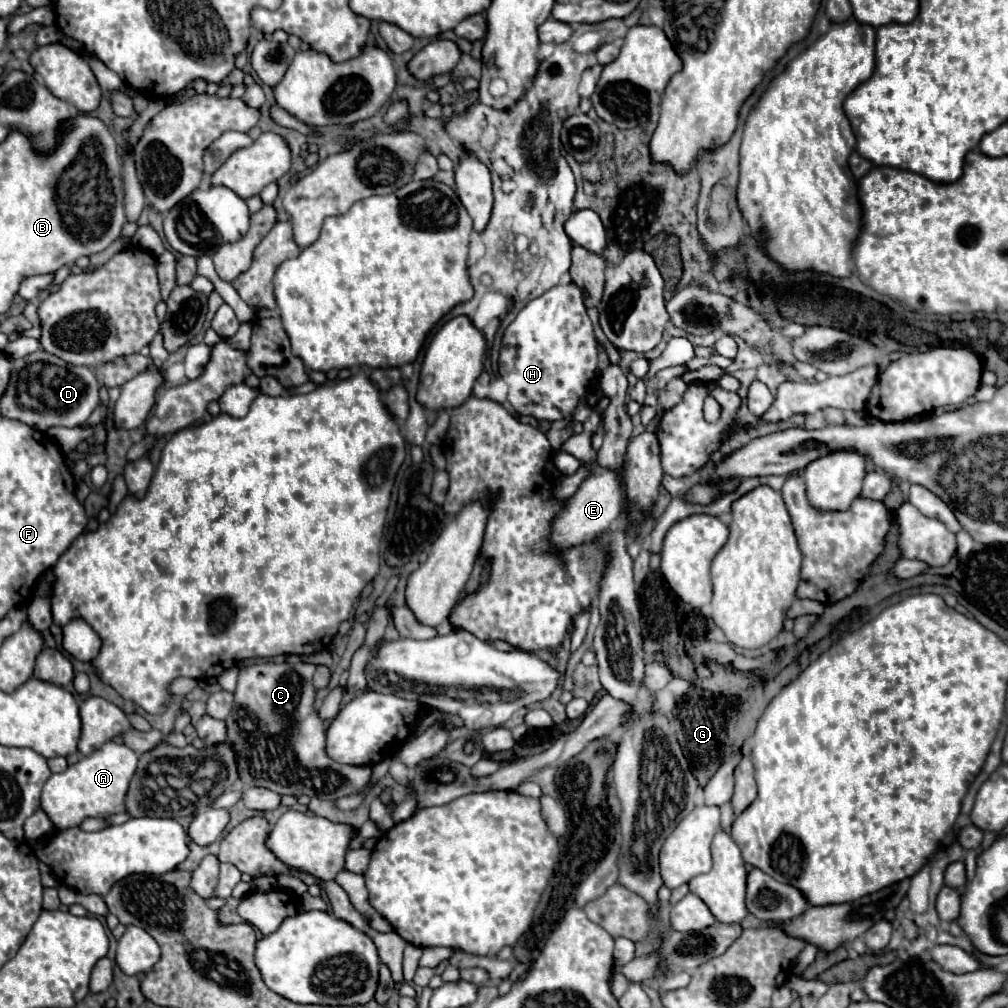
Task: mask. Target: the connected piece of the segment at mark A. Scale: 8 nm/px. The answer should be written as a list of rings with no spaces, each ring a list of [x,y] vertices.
[[[108,741],[96,753],[70,765],[64,773],[52,775],[42,789],[42,809],[56,829],[64,831],[82,825],[88,817],[110,817],[124,813],[124,797],[132,775],[136,773],[138,755],[122,743]]]

